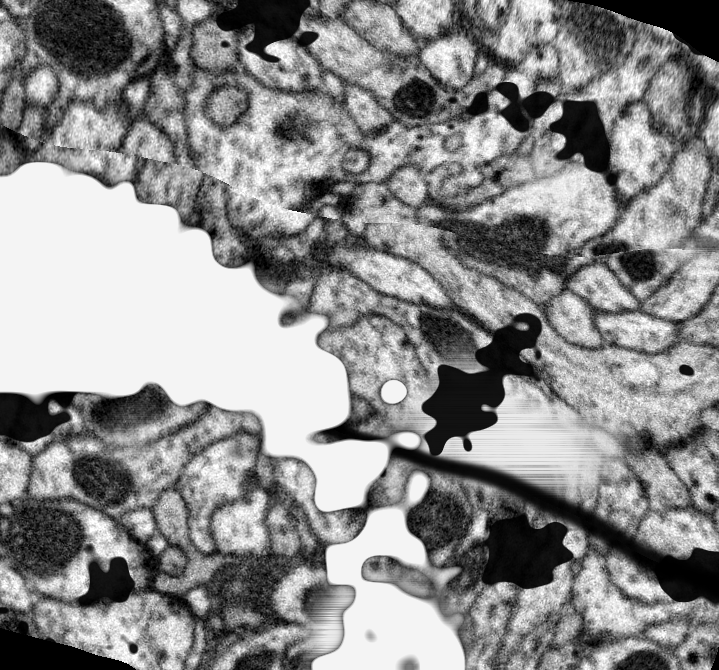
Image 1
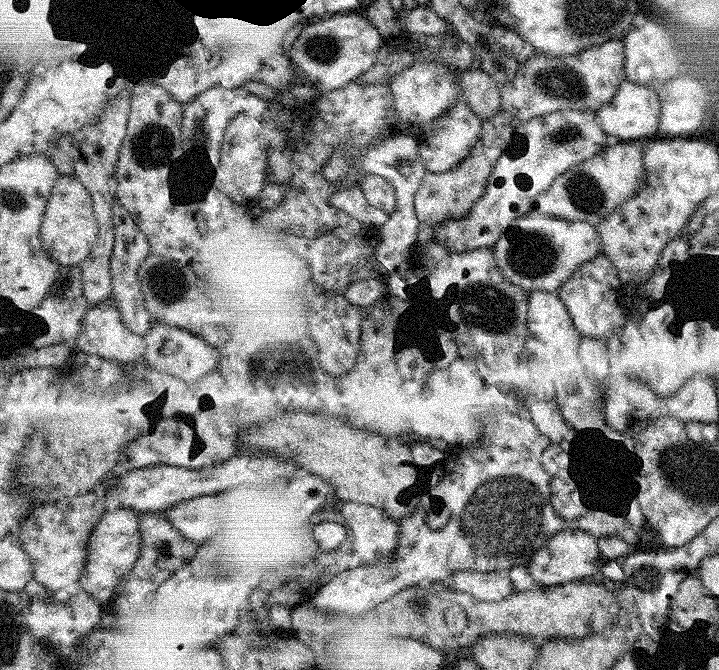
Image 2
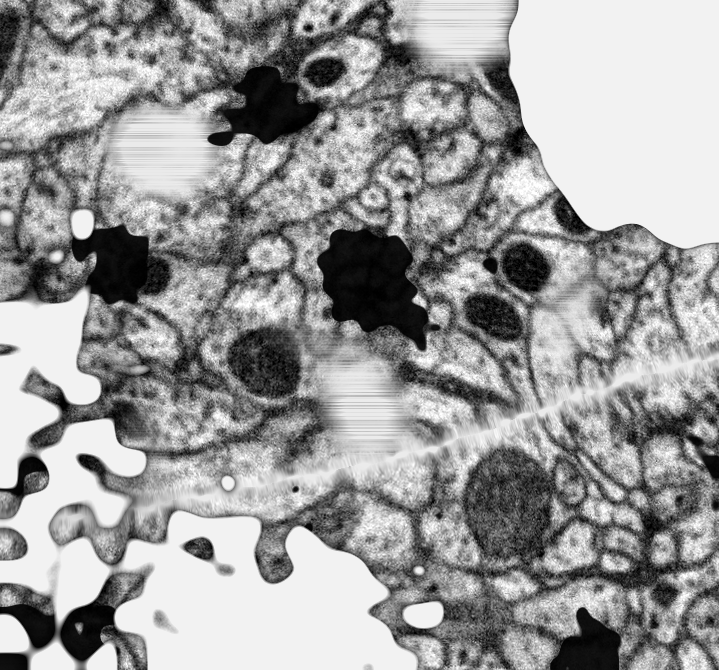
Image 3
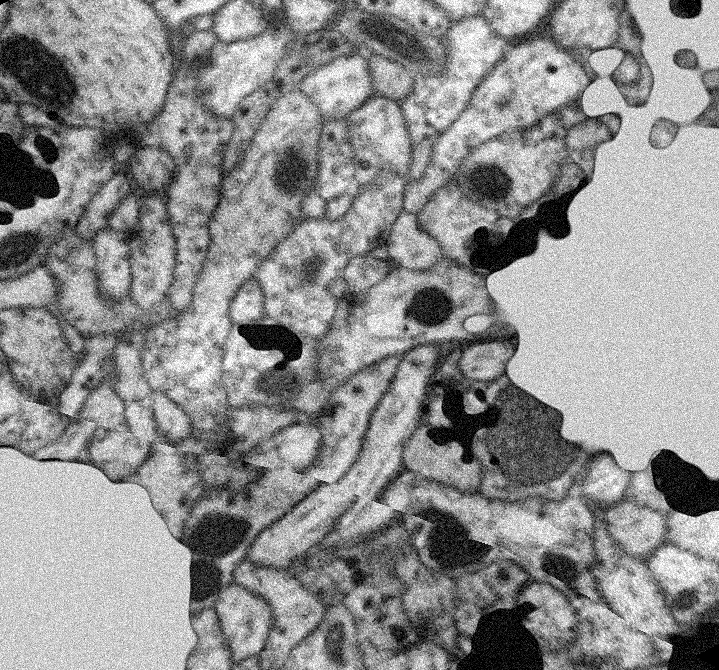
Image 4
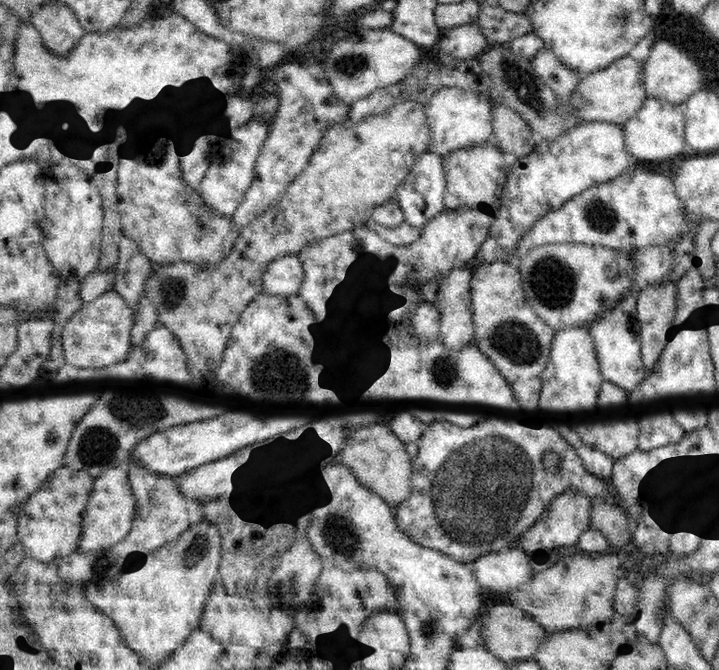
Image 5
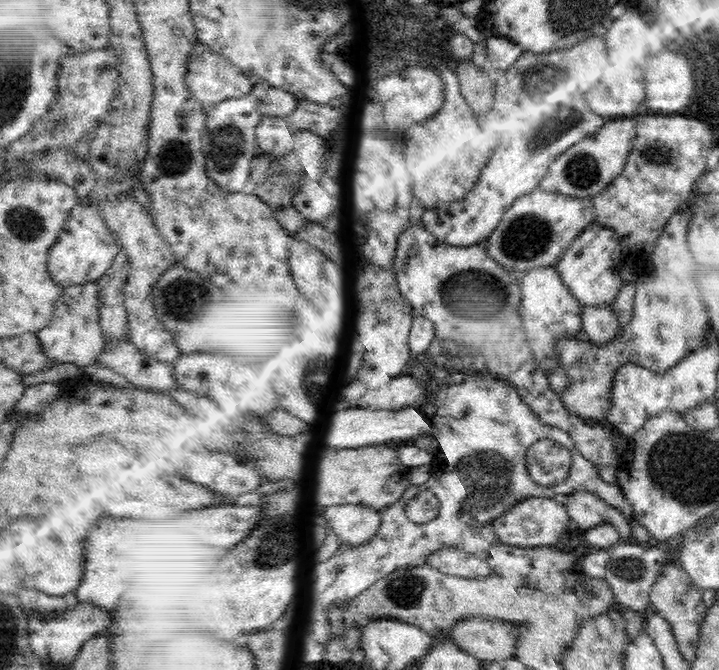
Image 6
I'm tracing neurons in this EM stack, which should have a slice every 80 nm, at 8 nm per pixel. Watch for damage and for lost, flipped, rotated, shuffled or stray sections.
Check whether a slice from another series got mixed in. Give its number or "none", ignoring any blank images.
none

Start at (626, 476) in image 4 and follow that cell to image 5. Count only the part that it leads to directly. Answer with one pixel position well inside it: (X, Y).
(502, 573)

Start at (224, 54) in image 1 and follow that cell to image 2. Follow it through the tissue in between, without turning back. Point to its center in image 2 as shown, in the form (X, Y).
(601, 522)

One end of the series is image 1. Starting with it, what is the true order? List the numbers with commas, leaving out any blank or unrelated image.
1, 6, 2, 3, 5, 4

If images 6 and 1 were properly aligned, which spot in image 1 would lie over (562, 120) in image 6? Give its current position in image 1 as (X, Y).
(108, 416)

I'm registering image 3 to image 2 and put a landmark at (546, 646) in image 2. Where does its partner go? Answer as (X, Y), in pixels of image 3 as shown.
(555, 642)

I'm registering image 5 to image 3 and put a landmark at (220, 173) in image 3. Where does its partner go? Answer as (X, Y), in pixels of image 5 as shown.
(236, 179)

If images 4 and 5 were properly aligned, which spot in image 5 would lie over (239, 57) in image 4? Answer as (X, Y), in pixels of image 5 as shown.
(393, 49)

